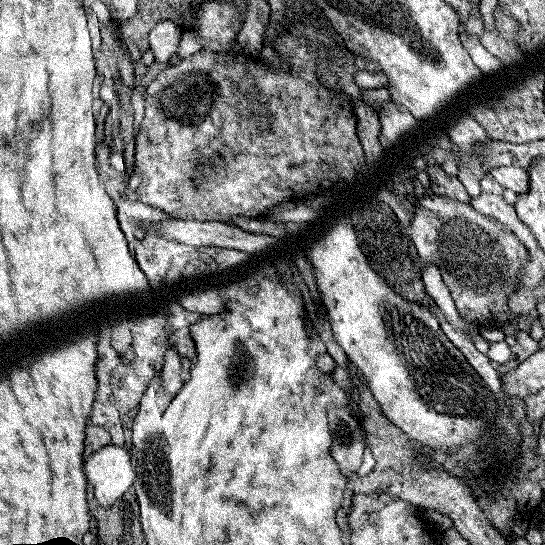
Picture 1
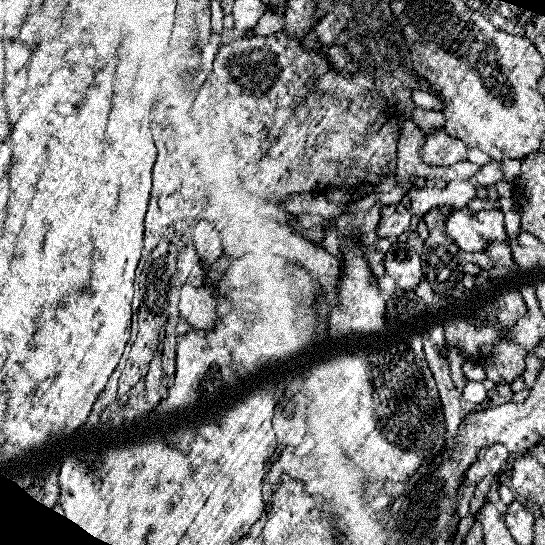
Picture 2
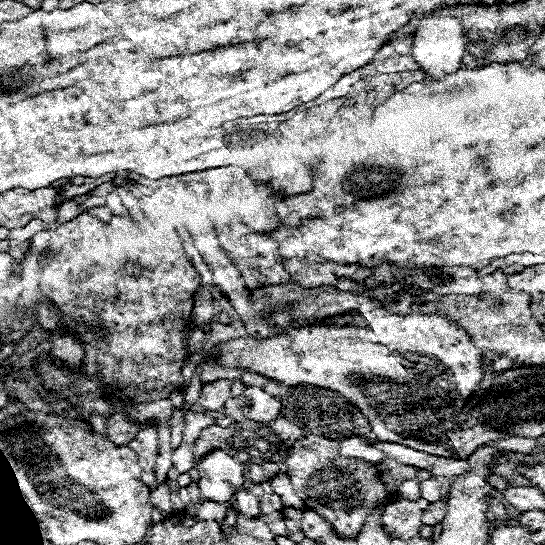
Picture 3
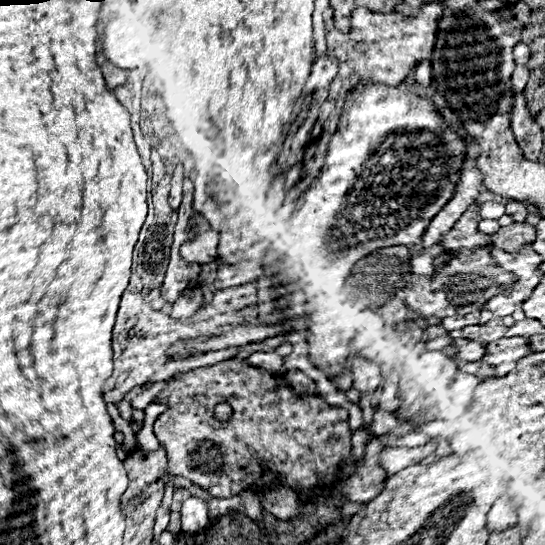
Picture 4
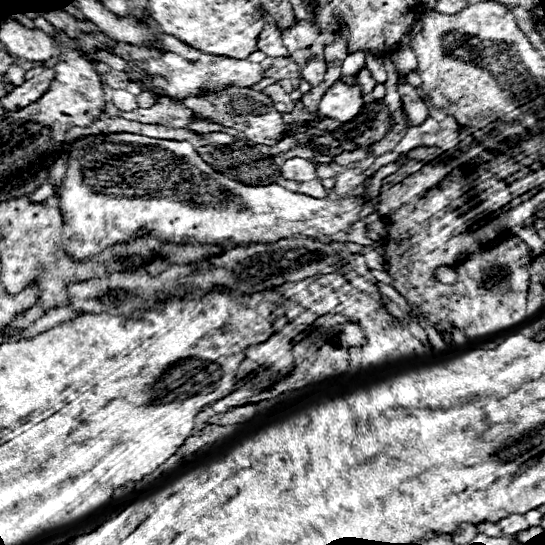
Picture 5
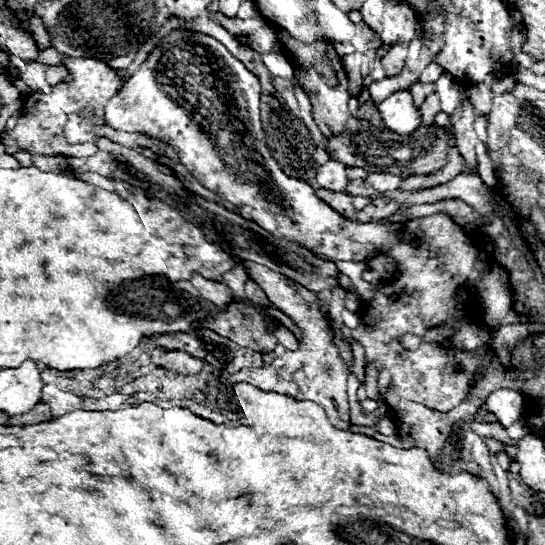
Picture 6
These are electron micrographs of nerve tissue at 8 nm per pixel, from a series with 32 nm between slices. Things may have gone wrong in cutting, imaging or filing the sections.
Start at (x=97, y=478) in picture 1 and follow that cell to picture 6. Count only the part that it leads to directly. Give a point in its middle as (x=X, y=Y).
(x=14, y=392)

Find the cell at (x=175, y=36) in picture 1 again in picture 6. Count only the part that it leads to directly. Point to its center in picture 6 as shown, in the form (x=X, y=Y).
(x=508, y=405)

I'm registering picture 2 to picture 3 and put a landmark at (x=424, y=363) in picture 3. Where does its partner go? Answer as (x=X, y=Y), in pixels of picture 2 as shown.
(x=380, y=412)

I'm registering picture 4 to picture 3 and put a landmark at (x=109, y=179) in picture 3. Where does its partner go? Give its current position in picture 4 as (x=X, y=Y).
(x=116, y=410)

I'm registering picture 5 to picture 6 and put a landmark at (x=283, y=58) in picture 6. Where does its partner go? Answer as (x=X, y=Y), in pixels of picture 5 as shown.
(x=203, y=119)

